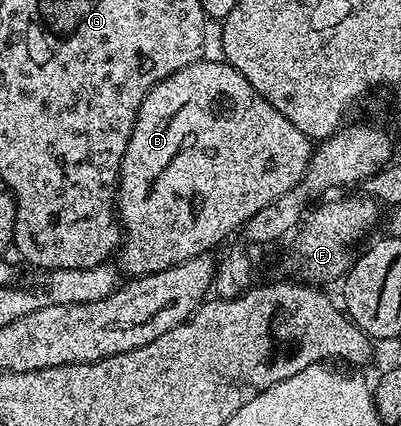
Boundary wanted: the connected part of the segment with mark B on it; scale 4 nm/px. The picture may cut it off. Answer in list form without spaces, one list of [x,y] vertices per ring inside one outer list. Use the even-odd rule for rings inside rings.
[[[202,59],[167,75],[167,79],[151,87],[151,91],[143,99],[137,122],[131,131],[131,139],[123,155],[115,206],[120,224],[123,226],[123,240],[119,246],[122,265],[120,268],[122,270],[125,268],[129,272],[128,276],[136,279],[145,277],[149,273],[170,269],[187,259],[195,259],[199,255],[213,251],[220,241],[225,240],[236,229],[238,232],[255,214],[263,211],[263,207],[267,207],[275,199],[279,199],[296,187],[307,171],[309,161],[313,158],[314,148],[314,142],[307,135],[303,135],[303,131],[299,131],[299,127],[295,127],[291,119],[279,115],[279,111],[275,111],[275,107],[271,107],[271,103],[267,103],[267,99],[263,99],[263,95],[259,95],[259,91],[255,91],[255,87],[251,87],[251,83],[247,83],[247,79],[243,79],[243,75],[239,75],[239,71],[235,71],[235,67],[231,67],[224,59],[218,61]]]

